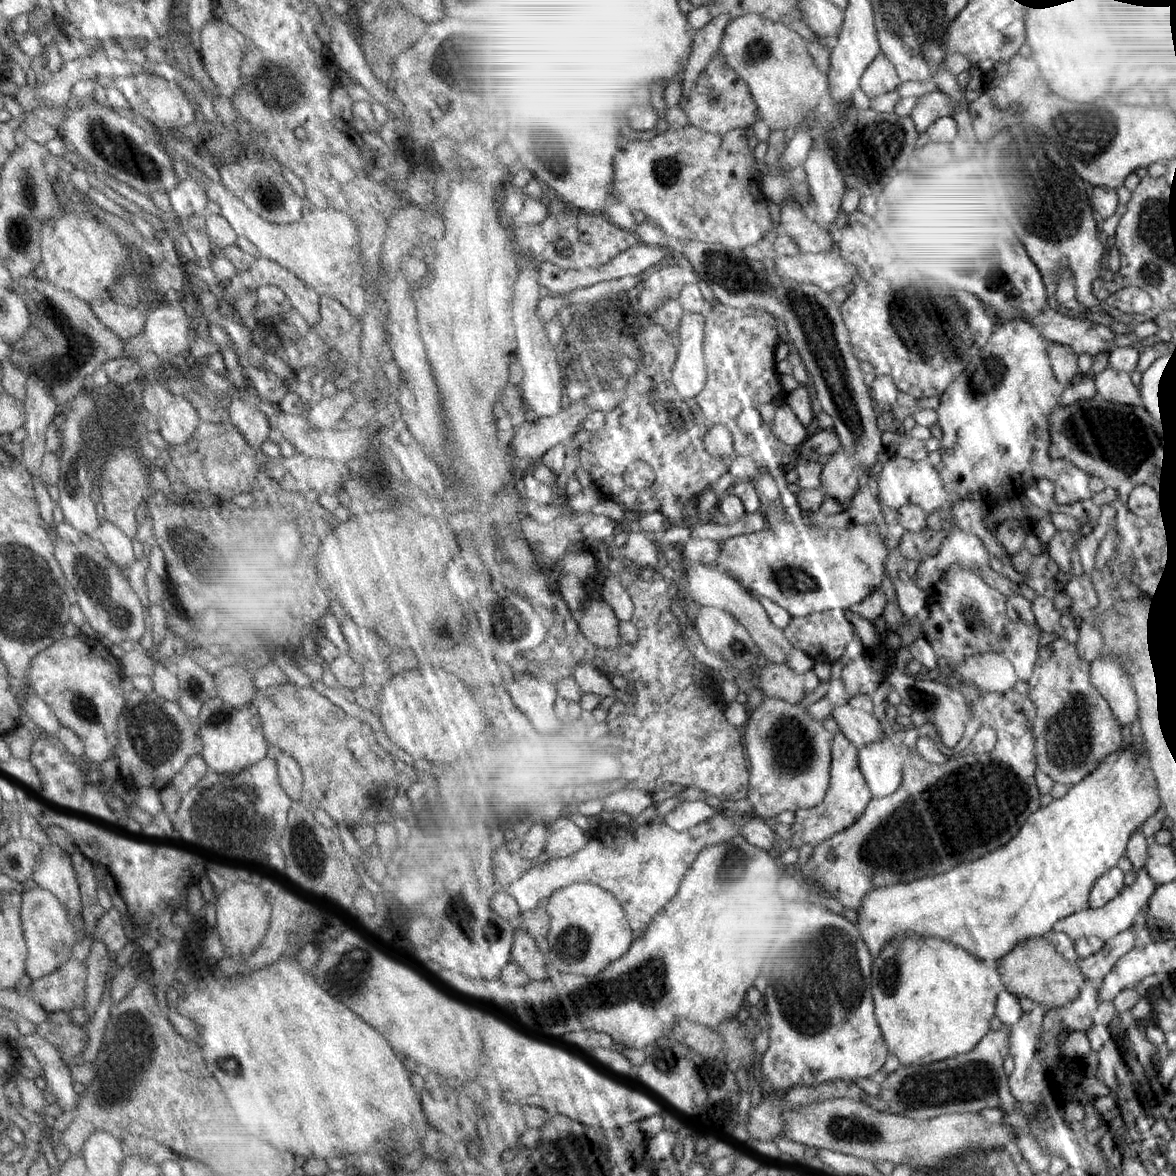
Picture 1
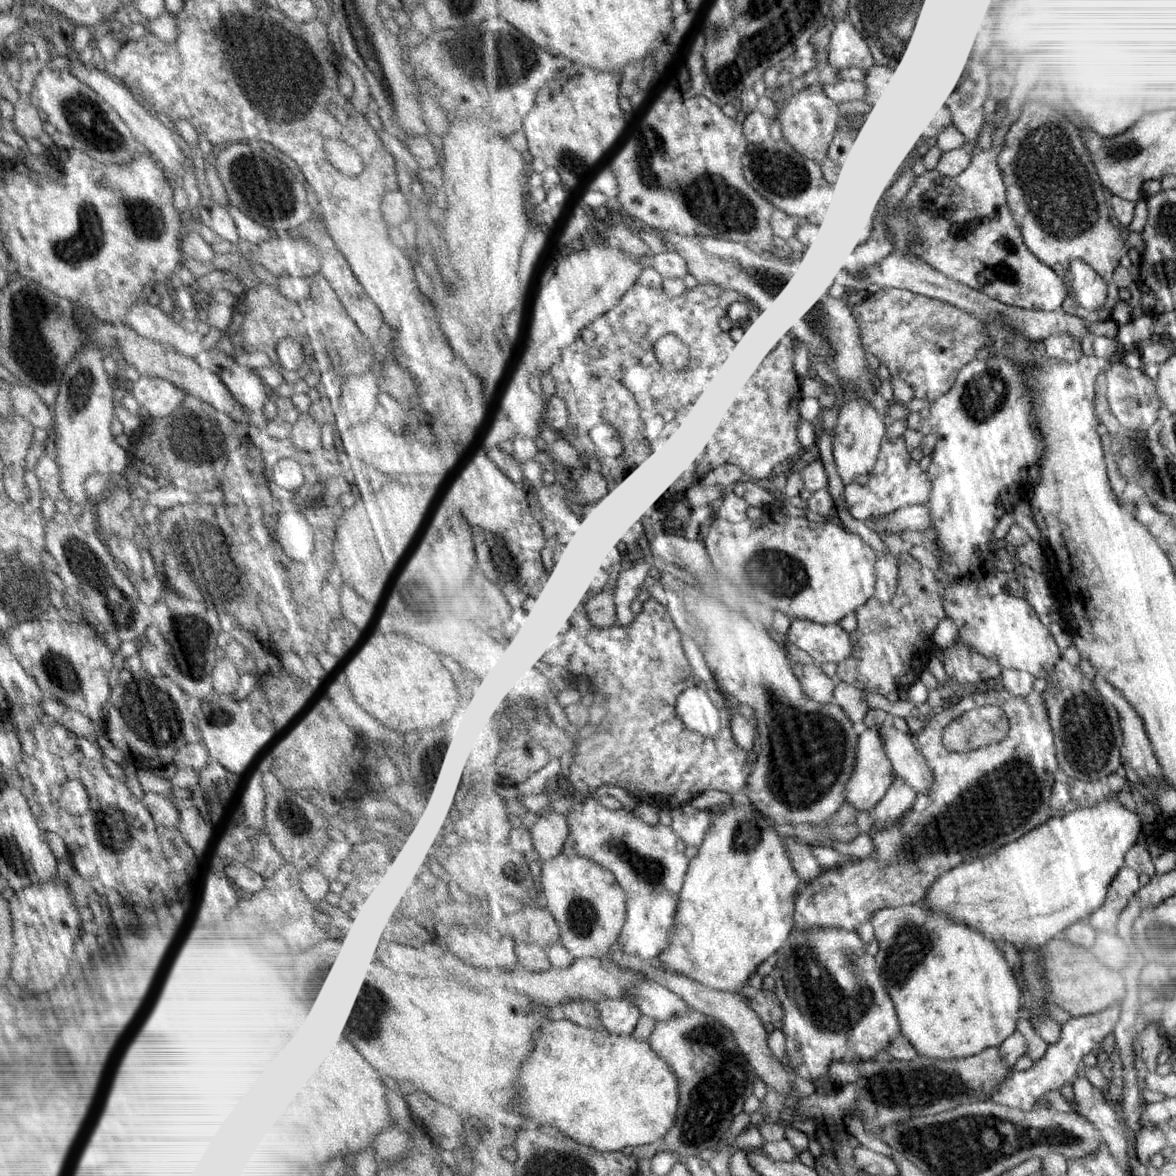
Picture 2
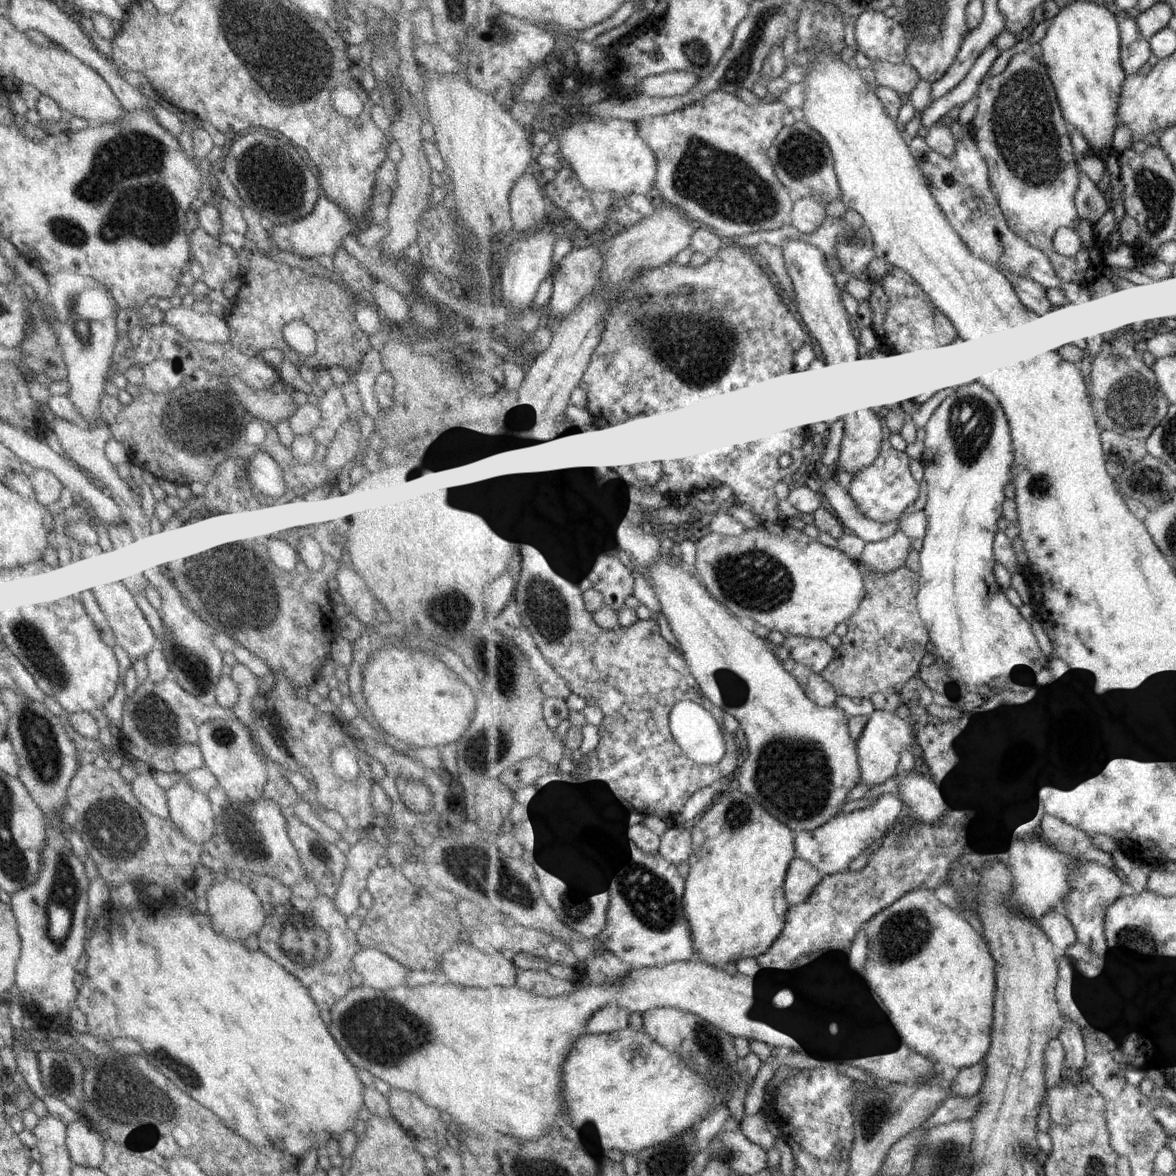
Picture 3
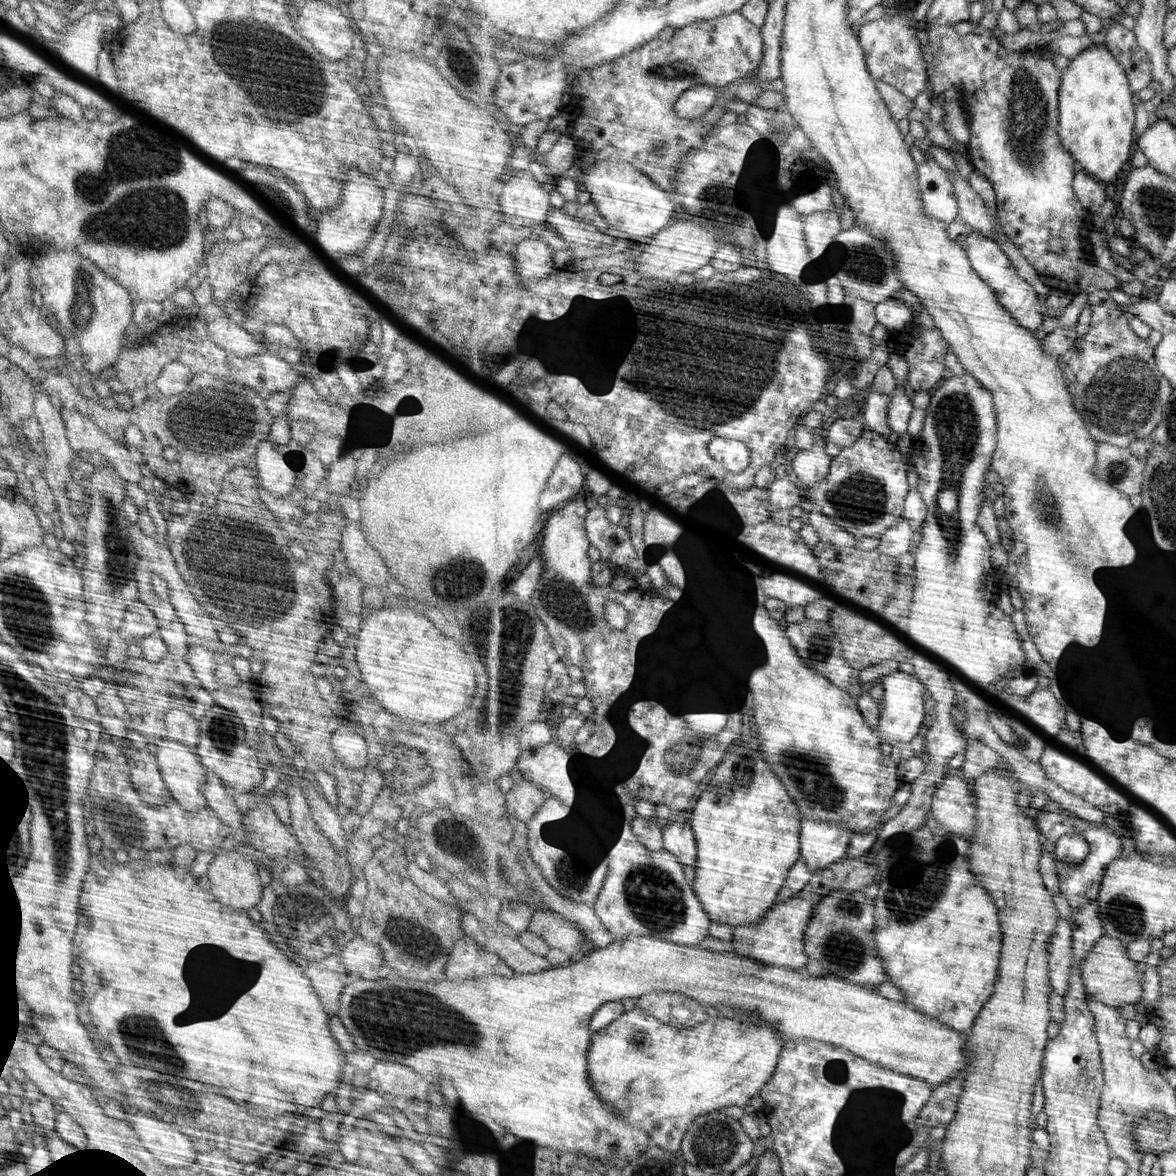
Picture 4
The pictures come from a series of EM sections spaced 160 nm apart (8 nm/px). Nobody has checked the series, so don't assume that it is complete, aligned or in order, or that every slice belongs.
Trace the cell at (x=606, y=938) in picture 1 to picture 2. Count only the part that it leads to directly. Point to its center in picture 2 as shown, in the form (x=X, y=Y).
(x=589, y=902)

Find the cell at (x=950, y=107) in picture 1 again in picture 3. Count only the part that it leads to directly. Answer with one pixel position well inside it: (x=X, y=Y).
(x=903, y=80)

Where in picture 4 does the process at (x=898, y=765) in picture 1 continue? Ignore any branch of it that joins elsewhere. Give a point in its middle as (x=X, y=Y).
(x=823, y=843)

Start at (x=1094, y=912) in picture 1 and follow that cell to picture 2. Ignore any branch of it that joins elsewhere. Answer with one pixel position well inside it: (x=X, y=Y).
(x=1163, y=886)

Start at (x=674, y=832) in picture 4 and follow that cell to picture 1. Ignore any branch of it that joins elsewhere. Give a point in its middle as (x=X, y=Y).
(x=690, y=814)

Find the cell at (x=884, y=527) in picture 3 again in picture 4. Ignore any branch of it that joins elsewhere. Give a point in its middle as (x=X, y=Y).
(x=812, y=466)

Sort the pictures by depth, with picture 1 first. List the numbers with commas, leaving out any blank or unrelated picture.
1, 2, 3, 4

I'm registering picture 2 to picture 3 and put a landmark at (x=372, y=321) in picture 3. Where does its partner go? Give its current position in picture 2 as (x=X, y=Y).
(x=369, y=326)

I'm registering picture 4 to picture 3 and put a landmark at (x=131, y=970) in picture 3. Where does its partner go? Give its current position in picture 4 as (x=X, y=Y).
(x=129, y=959)

